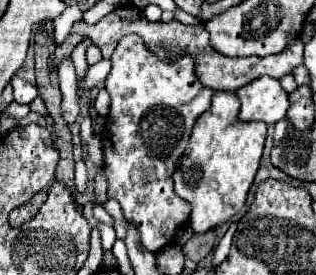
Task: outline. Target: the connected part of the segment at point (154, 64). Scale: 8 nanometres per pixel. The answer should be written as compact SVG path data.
M124 35L110 59L112 71L104 85L112 105L100 135L110 183L108 197L122 205L124 217L140 231L142 245L158 253L174 243L176 231L190 219L188 201L176 197L172 189L172 169L188 145L196 117L208 109L214 91L200 85L192 57L164 63L148 53L136 35Z

